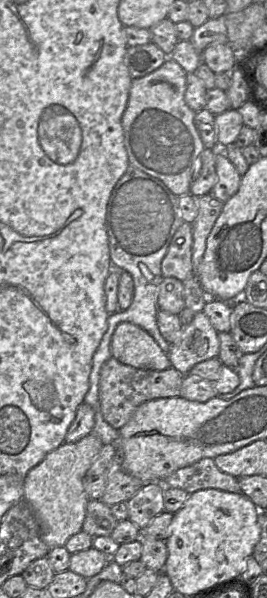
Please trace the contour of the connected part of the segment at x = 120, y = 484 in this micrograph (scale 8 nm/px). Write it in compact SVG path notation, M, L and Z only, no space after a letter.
M116 453L108 467L106 487L101 501L110 507L119 502L128 502L143 485L141 480L123 469L121 456Z

